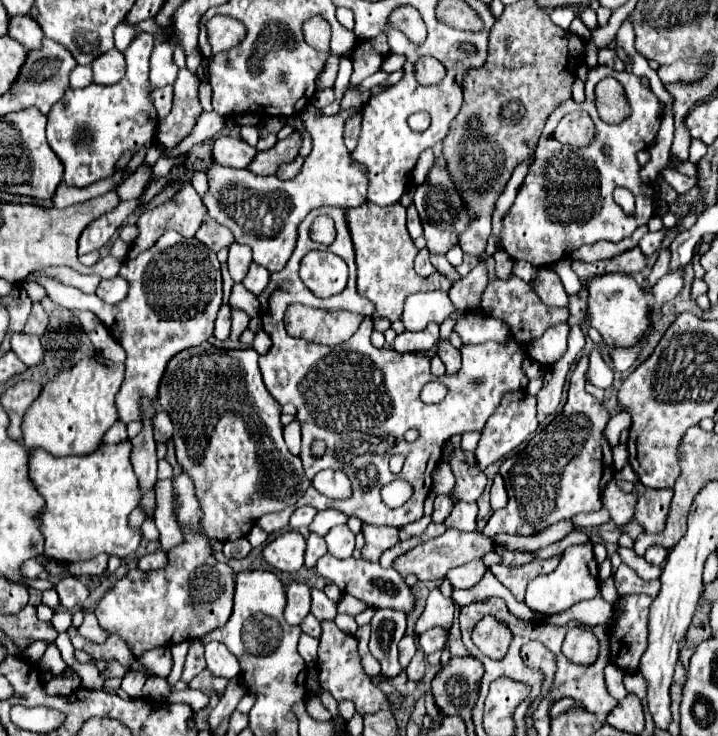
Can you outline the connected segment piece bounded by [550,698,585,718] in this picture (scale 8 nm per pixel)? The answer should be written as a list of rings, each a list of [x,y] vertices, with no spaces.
[[[563,698],[560,700],[560,702],[556,702],[554,706],[551,706],[550,716],[551,718],[556,718],[575,705],[585,709],[585,706],[581,701],[575,700],[573,698]]]

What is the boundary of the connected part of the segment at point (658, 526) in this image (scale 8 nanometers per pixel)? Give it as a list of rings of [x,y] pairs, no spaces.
[[[640,482],[634,484],[634,490],[638,492],[638,504],[636,504],[636,522],[644,526],[650,534],[660,534],[664,530],[664,522],[668,516],[668,508],[672,502],[672,488],[654,490],[646,488]]]

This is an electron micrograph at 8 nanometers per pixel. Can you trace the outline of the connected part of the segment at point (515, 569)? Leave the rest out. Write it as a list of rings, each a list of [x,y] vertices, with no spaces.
[[[560,556],[558,558],[550,558],[550,560],[532,560],[528,564],[522,564],[522,566],[504,566],[504,564],[492,564],[490,566],[490,572],[514,594],[514,598],[519,602],[524,601],[526,593],[526,584],[540,576],[540,574],[548,574],[552,572],[560,562]]]

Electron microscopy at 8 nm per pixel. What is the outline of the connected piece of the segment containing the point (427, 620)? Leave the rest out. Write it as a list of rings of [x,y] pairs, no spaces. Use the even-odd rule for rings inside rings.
[[[434,588],[426,600],[426,608],[422,612],[422,616],[416,620],[414,626],[414,634],[422,634],[434,626],[442,626],[442,628],[450,628],[454,618],[454,602],[452,598],[444,598],[440,588]]]

